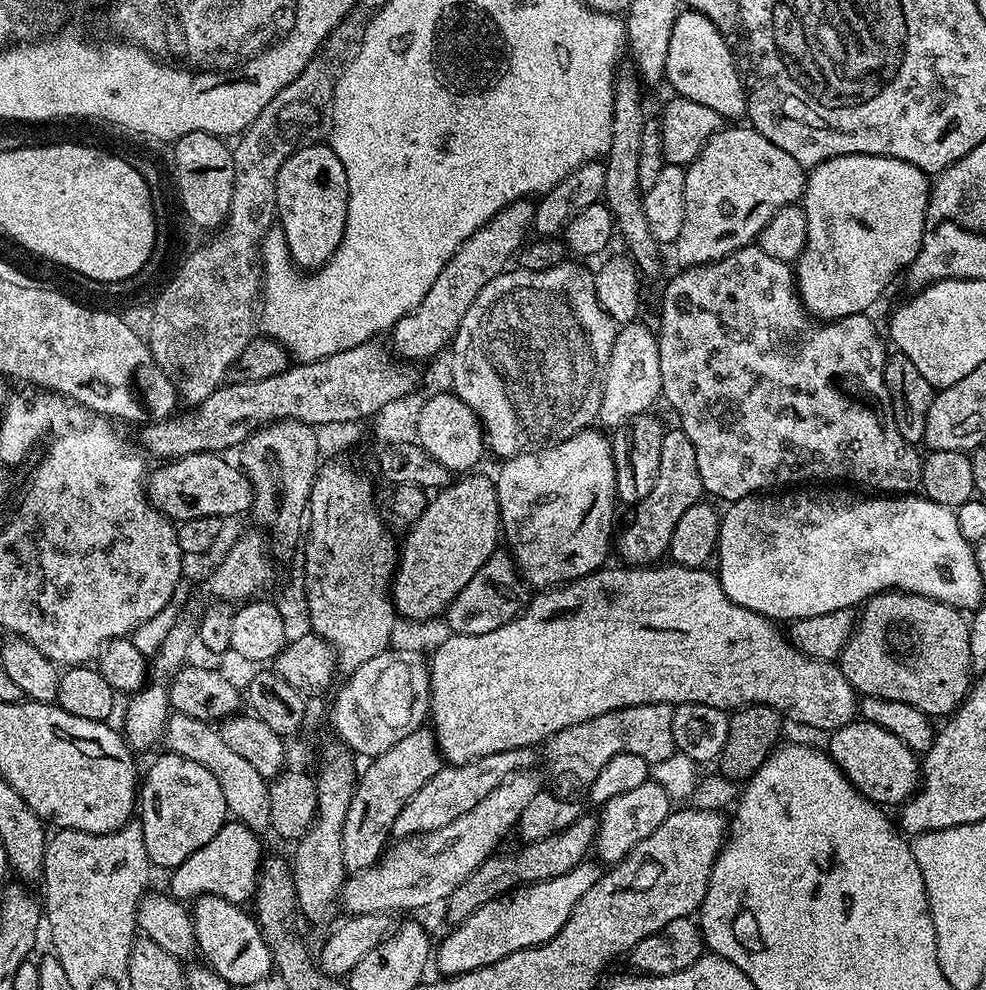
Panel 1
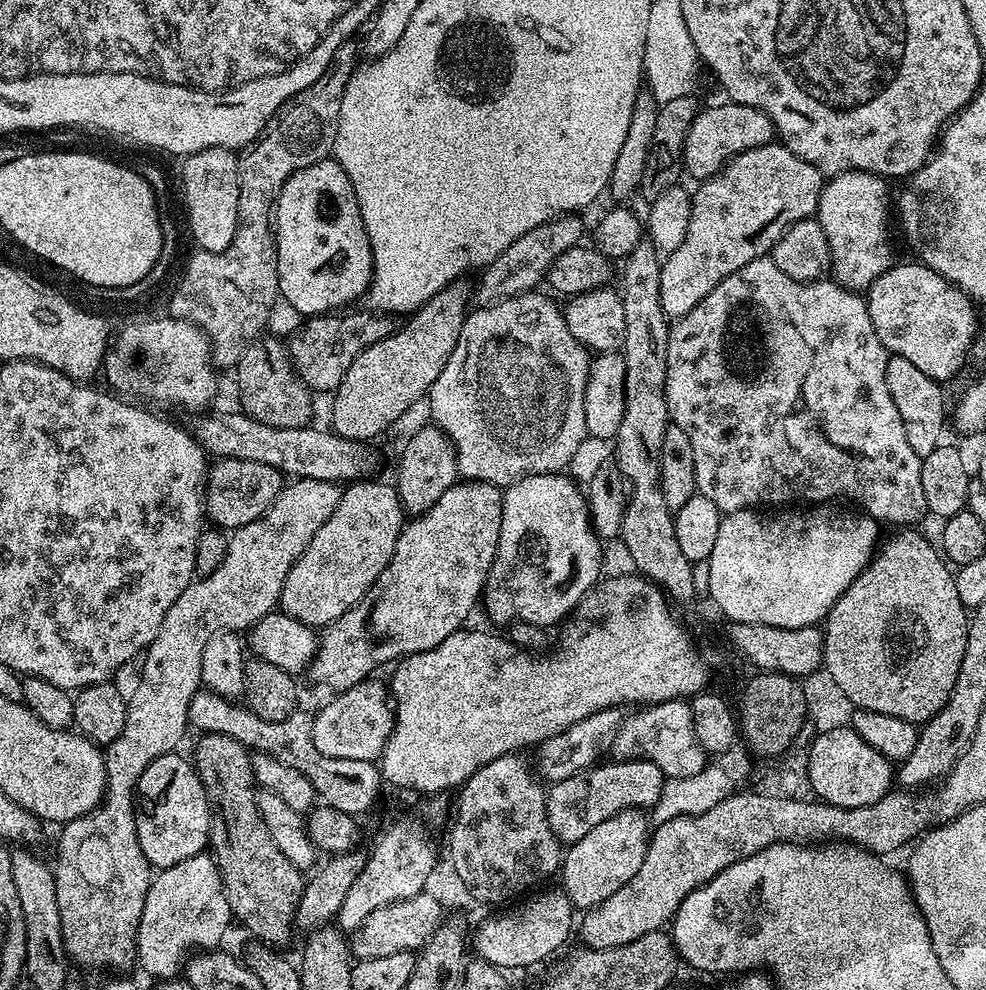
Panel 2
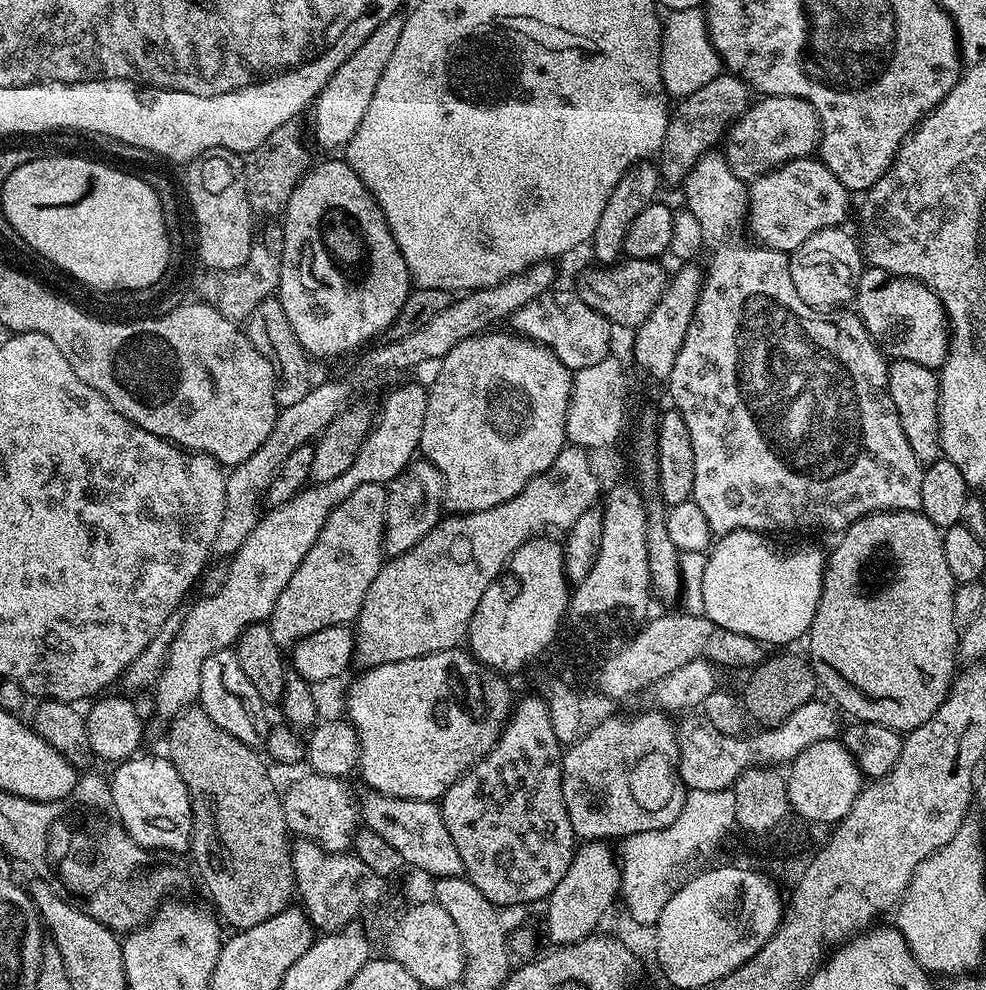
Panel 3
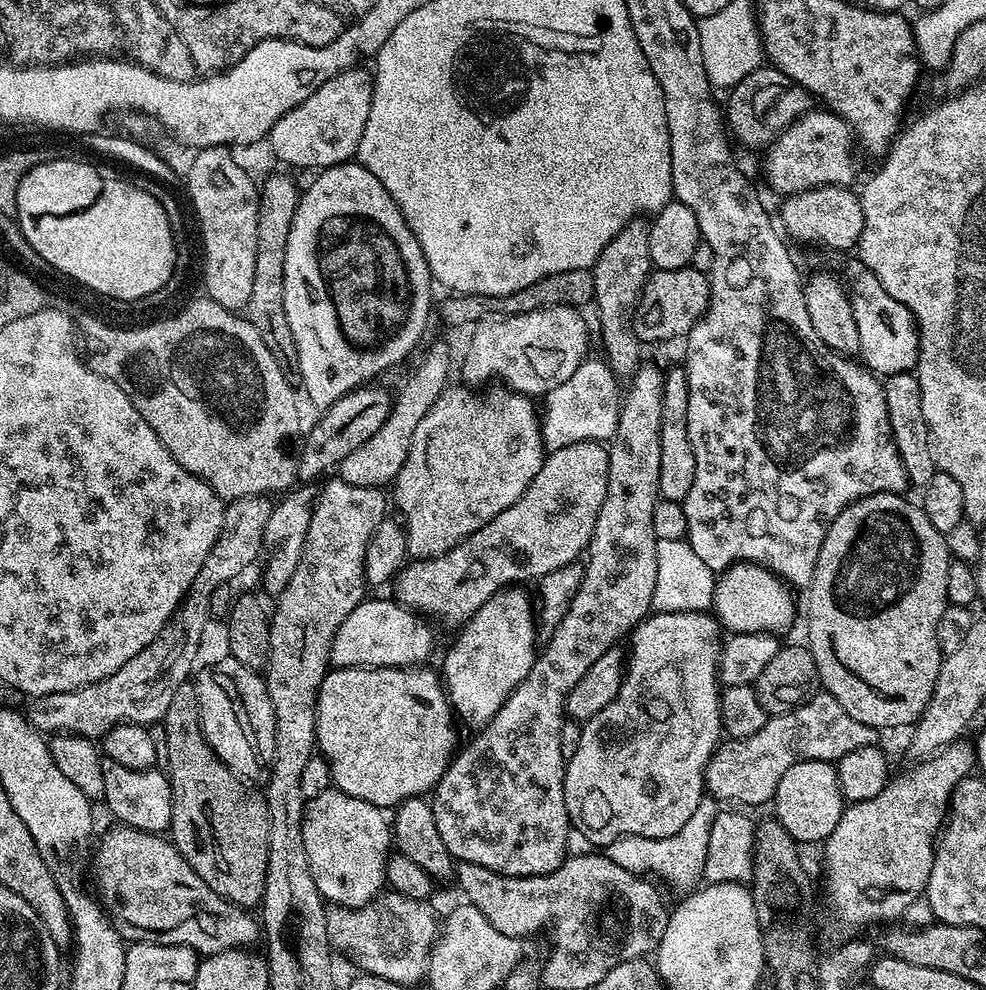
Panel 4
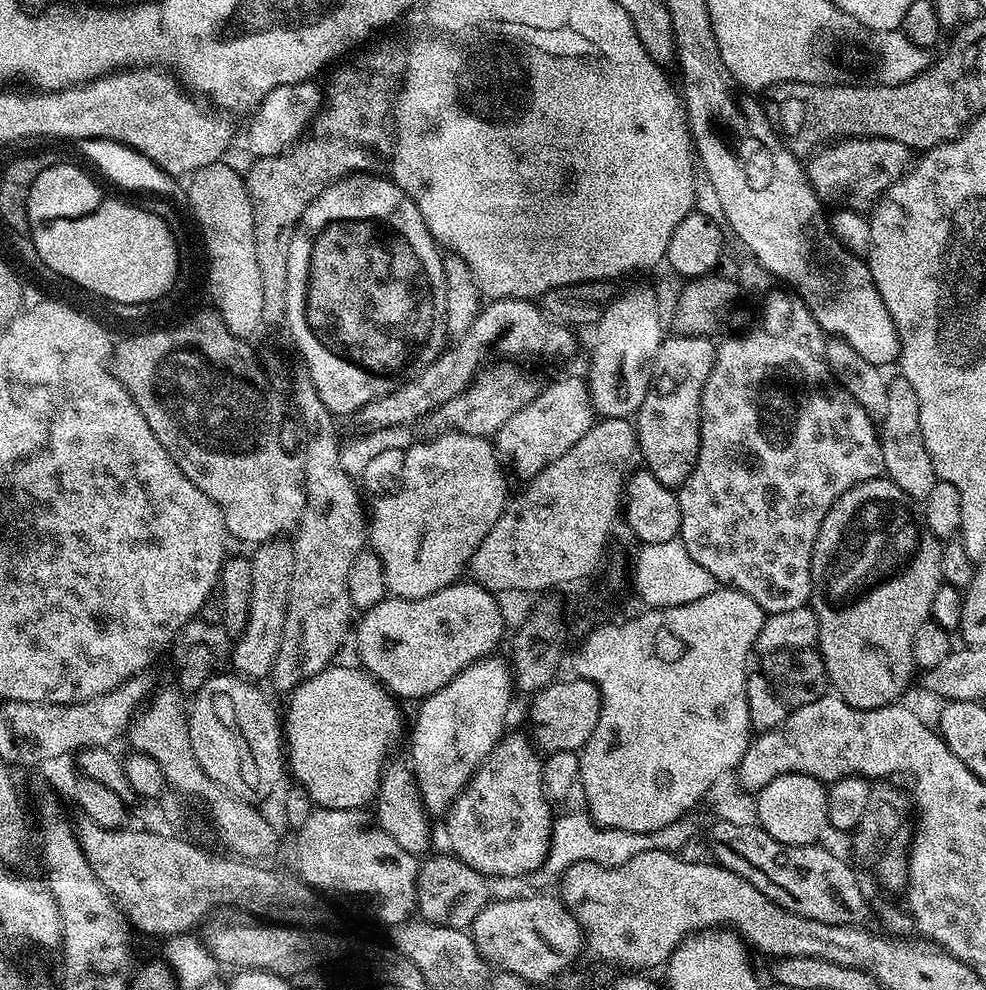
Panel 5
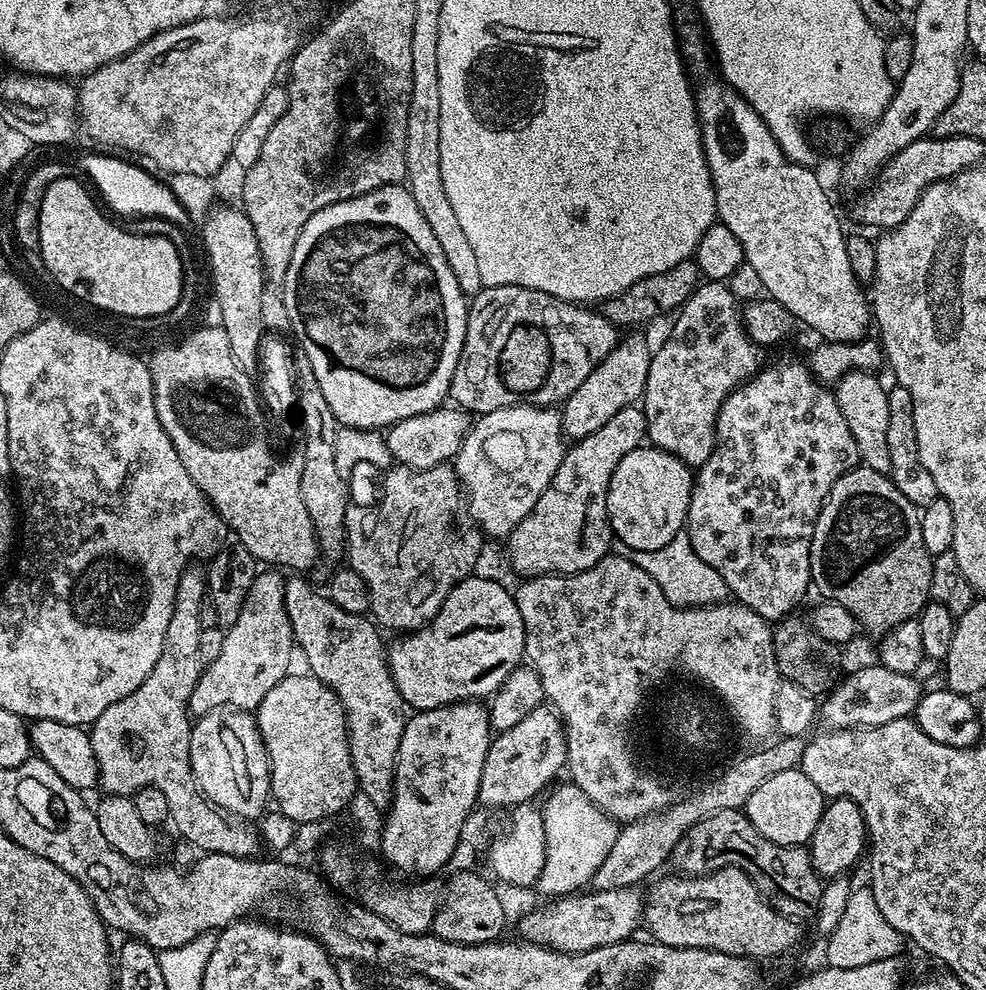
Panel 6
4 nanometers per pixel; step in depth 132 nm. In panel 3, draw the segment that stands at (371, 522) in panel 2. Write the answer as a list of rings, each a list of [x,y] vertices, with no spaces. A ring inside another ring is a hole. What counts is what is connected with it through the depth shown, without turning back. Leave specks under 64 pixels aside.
[[[363,484],[350,494],[326,518],[314,546],[302,558],[298,570],[286,582],[286,590],[278,594],[278,602],[274,602],[272,615],[266,623],[268,629],[274,634],[274,642],[278,642],[281,649],[291,649],[297,640],[306,638],[323,628],[338,626],[339,624],[351,625],[362,610],[362,602],[366,598],[366,590],[370,590],[370,582],[378,578],[380,565],[385,563],[384,554],[384,511],[388,493],[385,485]]]

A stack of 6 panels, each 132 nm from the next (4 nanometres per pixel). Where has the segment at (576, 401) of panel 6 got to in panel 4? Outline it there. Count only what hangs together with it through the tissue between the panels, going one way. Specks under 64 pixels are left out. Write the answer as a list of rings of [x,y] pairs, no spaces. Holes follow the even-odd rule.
[[[643,219],[631,220],[624,224],[622,230],[598,254],[596,263],[592,265],[594,278],[594,308],[600,311],[600,340],[604,343],[603,355],[618,378],[631,378],[642,363],[640,357],[641,341],[632,335],[629,324],[630,313],[640,301],[644,283],[648,281],[654,269],[650,258],[650,238],[648,224]]]

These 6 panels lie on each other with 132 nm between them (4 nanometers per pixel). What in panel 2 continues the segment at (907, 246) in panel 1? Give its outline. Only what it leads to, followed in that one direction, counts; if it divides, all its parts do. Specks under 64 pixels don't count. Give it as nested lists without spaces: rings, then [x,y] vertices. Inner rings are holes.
[[[843,172],[831,177],[825,183],[820,195],[815,219],[819,220],[830,246],[832,255],[830,272],[836,283],[849,288],[852,292],[863,293],[894,263],[892,240],[888,237],[888,216],[890,220],[888,184],[889,181],[885,177],[875,176],[869,172]]]

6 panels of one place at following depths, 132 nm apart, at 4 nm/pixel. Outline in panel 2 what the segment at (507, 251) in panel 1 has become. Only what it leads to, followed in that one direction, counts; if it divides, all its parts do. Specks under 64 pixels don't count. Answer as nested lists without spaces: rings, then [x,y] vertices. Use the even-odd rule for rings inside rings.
[[[464,282],[448,284],[411,313],[401,328],[399,325],[386,338],[382,338],[382,342],[366,346],[366,350],[350,362],[346,378],[342,378],[331,397],[331,431],[342,438],[372,442],[368,440],[387,433],[410,406],[423,401],[438,374],[442,374],[442,366],[446,366],[462,334],[464,320],[470,311],[468,300],[470,304],[470,288]]]

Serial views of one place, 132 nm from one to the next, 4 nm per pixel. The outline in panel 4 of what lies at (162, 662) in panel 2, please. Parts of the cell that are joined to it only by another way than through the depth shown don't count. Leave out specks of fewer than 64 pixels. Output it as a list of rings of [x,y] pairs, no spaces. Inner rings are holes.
[[[436,340],[432,349],[420,360],[420,365],[412,372],[412,377],[400,388],[400,393],[395,393],[392,409],[382,422],[382,428],[378,434],[372,435],[367,442],[362,442],[358,450],[350,453],[341,462],[338,469],[339,479],[350,482],[350,486],[362,486],[363,488],[387,489],[395,481],[396,476],[402,470],[406,462],[406,454],[410,454],[410,442],[414,438],[414,430],[418,430],[418,422],[430,414],[430,406],[438,402],[438,398],[449,387],[448,371],[454,368],[454,360],[448,357],[448,348],[442,341]]]

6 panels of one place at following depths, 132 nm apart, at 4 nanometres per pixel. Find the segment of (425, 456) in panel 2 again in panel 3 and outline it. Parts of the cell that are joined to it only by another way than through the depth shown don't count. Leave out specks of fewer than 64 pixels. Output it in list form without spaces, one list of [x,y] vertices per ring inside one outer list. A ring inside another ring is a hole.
[[[413,459],[411,464],[398,474],[386,486],[386,510],[384,511],[384,554],[385,557],[406,554],[442,519],[442,505],[444,504],[444,479],[442,474],[429,460]]]

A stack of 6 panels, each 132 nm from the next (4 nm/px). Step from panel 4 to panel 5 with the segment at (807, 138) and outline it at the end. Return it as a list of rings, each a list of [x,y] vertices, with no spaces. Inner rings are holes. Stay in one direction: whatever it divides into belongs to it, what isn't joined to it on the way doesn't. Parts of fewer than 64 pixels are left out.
[[[845,138],[842,140],[835,141],[830,144],[824,145],[819,148],[817,152],[812,153],[811,156],[807,157],[806,160],[806,171],[808,174],[808,181],[810,186],[816,192],[816,197],[820,199],[825,205],[835,206],[836,208],[852,208],[856,212],[864,212],[865,210],[871,209],[875,205],[876,201],[884,195],[884,191],[892,185],[895,180],[899,180],[910,167],[910,149],[907,148],[902,142],[894,142],[893,140],[887,140],[886,138],[870,138],[865,140],[863,138]]]

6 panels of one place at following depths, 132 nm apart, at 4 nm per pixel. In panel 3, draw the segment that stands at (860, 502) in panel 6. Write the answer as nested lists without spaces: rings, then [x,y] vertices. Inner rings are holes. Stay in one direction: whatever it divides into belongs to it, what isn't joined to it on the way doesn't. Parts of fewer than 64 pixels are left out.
[[[921,511],[871,512],[845,528],[839,533],[837,540],[840,541],[833,546],[832,552],[830,548],[827,553],[822,591],[820,591],[816,613],[812,619],[812,626],[806,633],[807,659],[812,669],[816,671],[819,687],[829,692],[827,695],[831,697],[835,707],[841,713],[849,712],[852,715],[851,719],[856,722],[861,720],[874,722],[892,728],[895,732],[907,734],[918,726],[922,726],[922,722],[929,720],[938,710],[938,706],[942,706],[942,702],[948,696],[948,687],[958,671],[958,625],[954,614],[954,593],[956,593],[957,583],[950,574],[950,569],[946,567],[946,554],[942,554],[941,529],[937,528],[934,522],[930,522],[930,518],[926,518]]]

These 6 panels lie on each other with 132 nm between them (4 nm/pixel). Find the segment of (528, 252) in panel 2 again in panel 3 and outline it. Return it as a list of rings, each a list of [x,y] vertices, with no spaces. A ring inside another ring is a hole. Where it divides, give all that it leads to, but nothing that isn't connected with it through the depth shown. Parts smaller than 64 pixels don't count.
[[[555,263],[533,264],[532,267],[494,286],[474,288],[470,292],[457,295],[452,304],[446,306],[446,310],[440,311],[429,324],[422,326],[422,330],[414,330],[414,334],[406,334],[406,338],[382,342],[384,344],[378,348],[374,346],[361,351],[355,357],[356,365],[341,380],[328,380],[325,384],[313,383],[308,393],[298,402],[294,402],[294,406],[280,408],[276,414],[274,430],[270,430],[270,438],[266,438],[266,442],[262,442],[262,446],[254,454],[250,454],[250,458],[246,458],[246,462],[235,465],[227,473],[226,506],[222,526],[216,535],[215,555],[231,558],[240,549],[242,542],[250,538],[250,530],[254,530],[262,515],[260,500],[262,504],[270,482],[276,477],[286,458],[294,454],[298,446],[319,437],[320,433],[330,426],[330,422],[334,422],[334,418],[338,418],[338,414],[355,401],[352,400],[355,396],[360,396],[363,392],[372,392],[379,384],[391,385],[403,377],[400,376],[403,372],[408,372],[427,360],[439,362],[447,352],[454,350],[454,346],[458,346],[458,342],[481,335],[486,329],[497,325],[494,323],[498,320],[507,321],[522,306],[526,306],[526,302],[538,298],[538,294],[549,291],[555,285],[552,283],[556,280],[556,268],[552,264]]]

